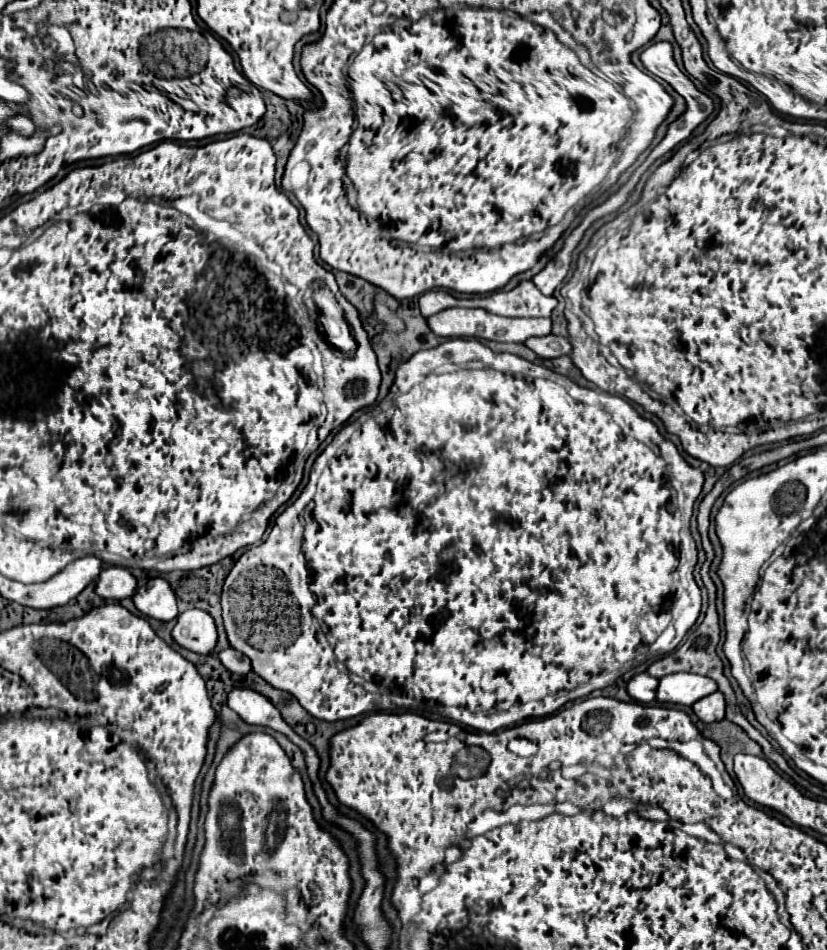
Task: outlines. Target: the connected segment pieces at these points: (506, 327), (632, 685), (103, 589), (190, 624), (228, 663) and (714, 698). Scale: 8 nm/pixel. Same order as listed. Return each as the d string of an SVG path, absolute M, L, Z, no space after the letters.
M448 308L428 318L428 326L436 336L442 338L478 338L494 342L524 342L530 336L550 334L550 318L504 318L490 314L480 308Z
M642 672L638 676L632 676L630 682L626 684L626 692L636 700L636 702L654 702L656 698L656 688L658 688L658 680L652 678L648 672Z
M108 566L100 572L94 592L106 600L130 598L136 592L136 578L126 568Z
M186 610L176 616L172 638L180 648L196 654L208 654L216 646L214 620L204 610Z
M226 648L226 650L218 652L218 660L220 660L220 662L224 664L224 668L230 670L232 674L244 676L244 674L250 672L250 660L248 660L244 654L240 654L238 650L234 650L234 648Z
M712 692L710 696L698 700L698 702L692 706L694 714L696 714L702 722L706 722L706 724L722 720L722 718L724 718L724 708L726 708L726 702L724 702L724 696L722 696L720 692Z

